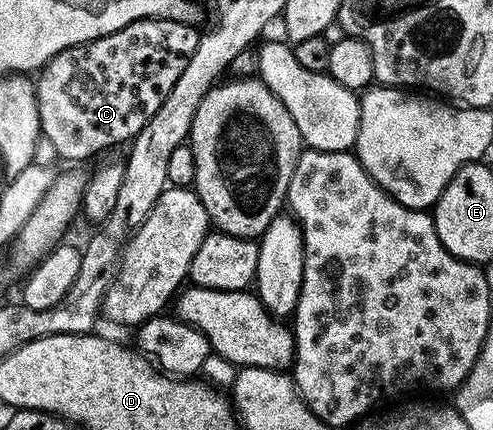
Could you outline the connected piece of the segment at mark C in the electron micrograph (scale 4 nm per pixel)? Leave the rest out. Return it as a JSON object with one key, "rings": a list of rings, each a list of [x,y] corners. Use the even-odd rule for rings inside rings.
{"rings":[[[150,17],[85,45],[58,51],[58,55],[50,58],[39,70],[34,81],[43,140],[54,145],[61,162],[72,161],[68,163],[80,163],[76,161],[84,161],[110,145],[131,142],[138,131],[146,127],[154,111],[162,107],[166,95],[170,95],[170,87],[174,87],[178,75],[186,71],[186,63],[190,63],[190,55],[194,55],[194,47],[198,47],[199,42],[200,33],[193,26]]]}

